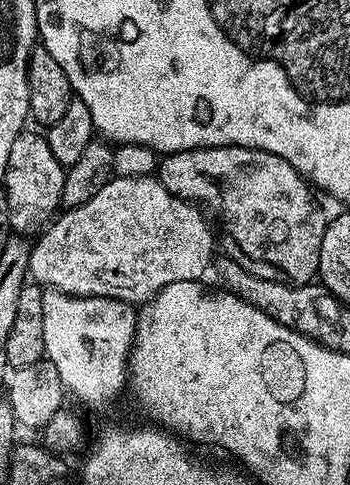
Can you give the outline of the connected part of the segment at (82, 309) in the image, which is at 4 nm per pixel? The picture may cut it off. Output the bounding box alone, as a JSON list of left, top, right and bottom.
[43,289,137,407]

